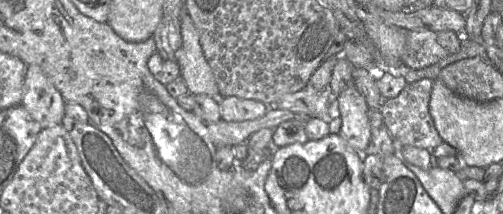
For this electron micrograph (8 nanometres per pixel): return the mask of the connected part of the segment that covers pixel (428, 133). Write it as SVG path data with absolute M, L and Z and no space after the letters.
M423 78L416 82L408 83L398 96L383 100L383 105L380 109L383 121L393 140L398 145L411 145L431 152L443 142L429 112L433 82L434 80L430 78Z

